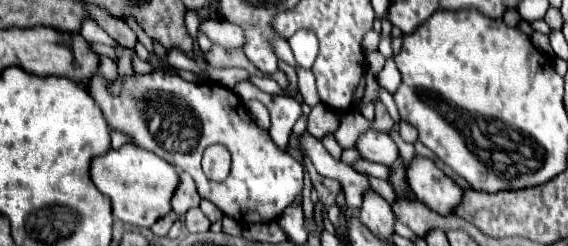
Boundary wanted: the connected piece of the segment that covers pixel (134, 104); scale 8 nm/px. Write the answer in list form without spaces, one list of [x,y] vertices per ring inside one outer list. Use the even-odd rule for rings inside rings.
[[[163,70],[133,74],[127,80],[121,76],[107,80],[97,72],[87,88],[111,130],[125,134],[137,146],[155,152],[169,164],[191,174],[199,196],[211,200],[241,226],[279,218],[293,202],[293,196],[303,188],[303,166],[291,154],[281,152],[273,144],[269,132],[261,132],[261,128],[249,120],[241,98],[237,108],[233,90],[221,88],[215,82],[187,82]],[[211,144],[223,144],[231,154],[231,172],[223,182],[211,182],[201,170],[203,150]]]

